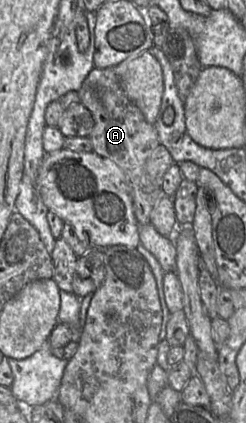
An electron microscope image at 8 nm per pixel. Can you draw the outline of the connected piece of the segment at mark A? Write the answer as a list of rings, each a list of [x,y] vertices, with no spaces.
[[[93,67],[78,90],[78,95],[79,102],[90,111],[94,120],[94,127],[88,136],[93,151],[103,158],[110,159],[123,171],[131,188],[137,222],[139,224],[150,224],[150,213],[162,195],[161,185],[158,185],[146,171],[147,159],[160,144],[154,125],[145,120],[138,107],[126,96],[121,82],[112,68]]]

